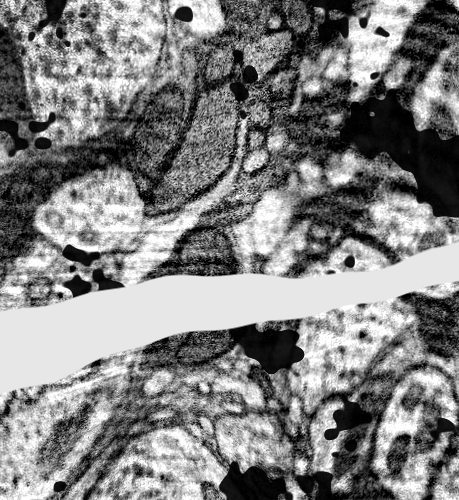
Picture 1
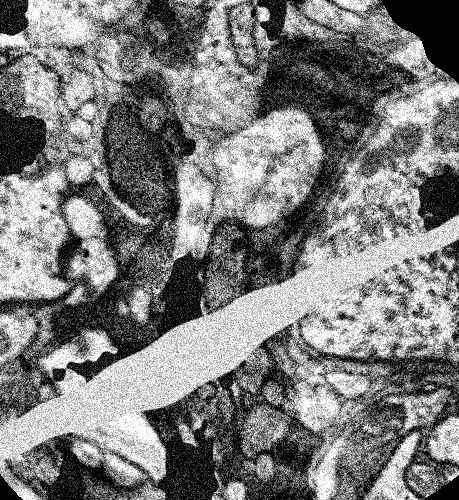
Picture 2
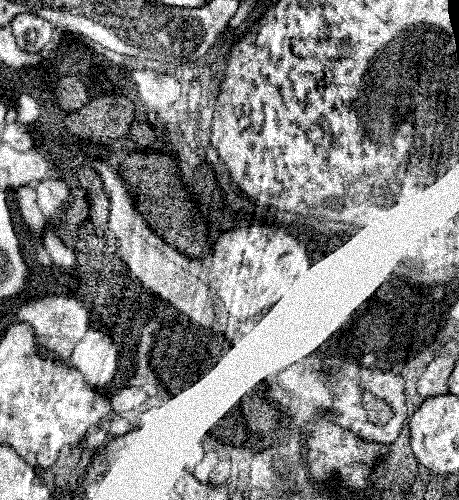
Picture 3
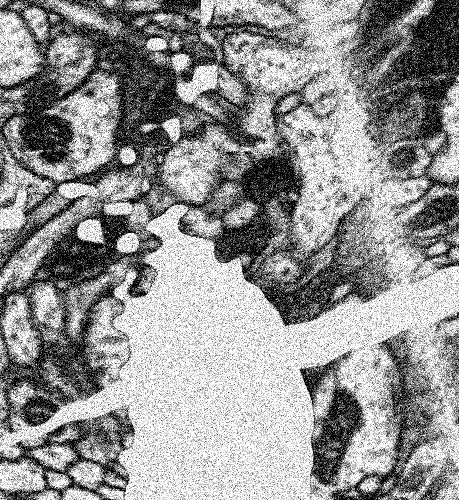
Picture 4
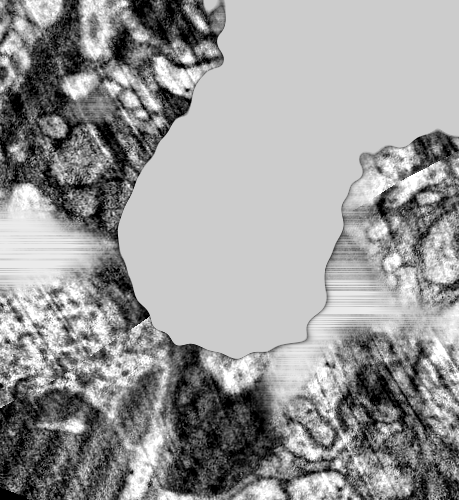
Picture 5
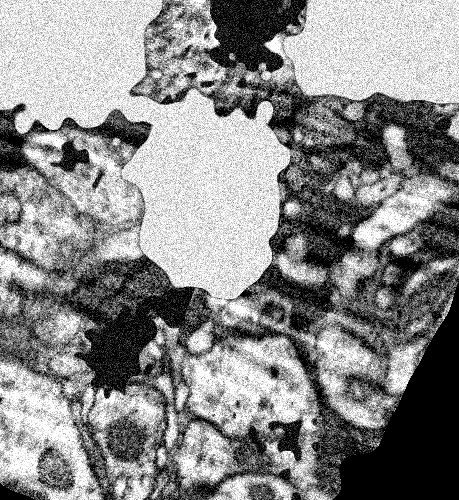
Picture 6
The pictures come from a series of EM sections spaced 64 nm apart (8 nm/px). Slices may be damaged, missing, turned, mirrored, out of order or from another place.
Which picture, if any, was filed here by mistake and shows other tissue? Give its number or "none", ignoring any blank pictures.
4

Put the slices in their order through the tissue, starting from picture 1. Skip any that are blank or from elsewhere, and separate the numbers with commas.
1, 6, 5, 2, 3

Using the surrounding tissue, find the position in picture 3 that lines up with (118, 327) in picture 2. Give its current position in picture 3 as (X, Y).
(28, 255)

